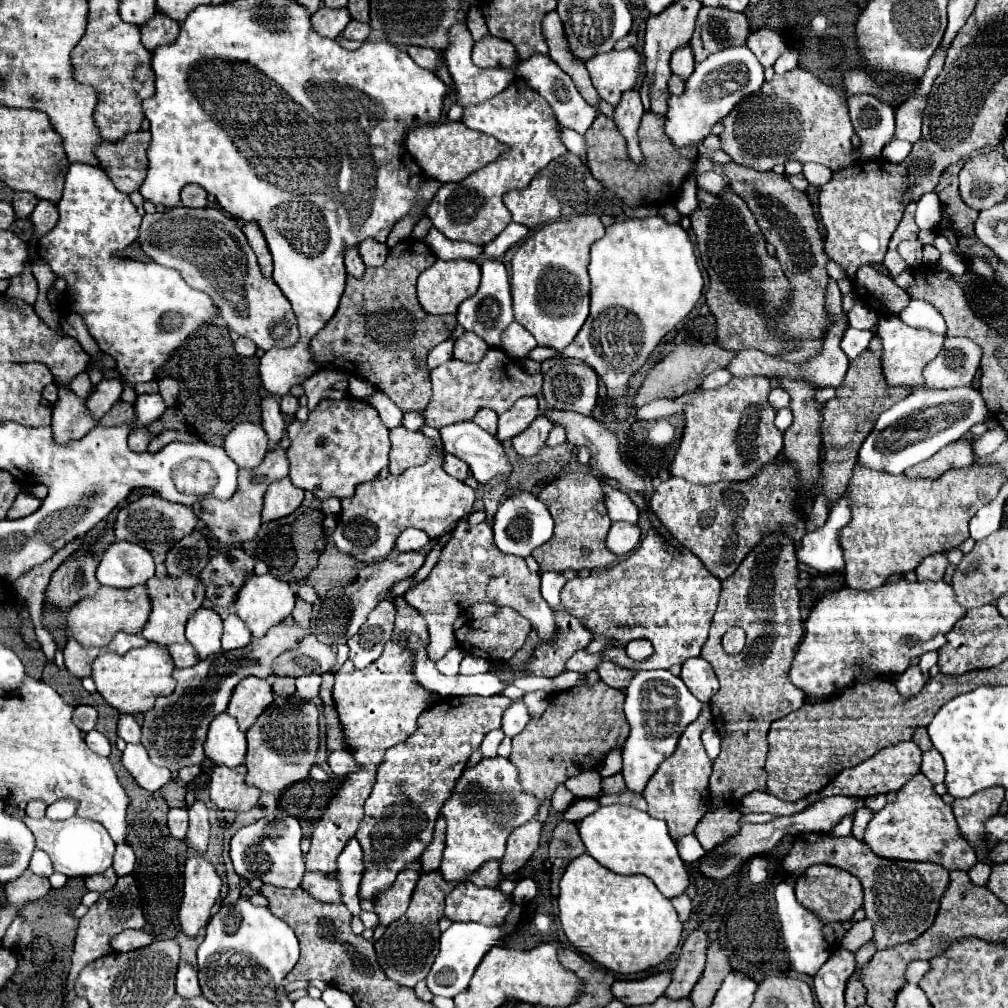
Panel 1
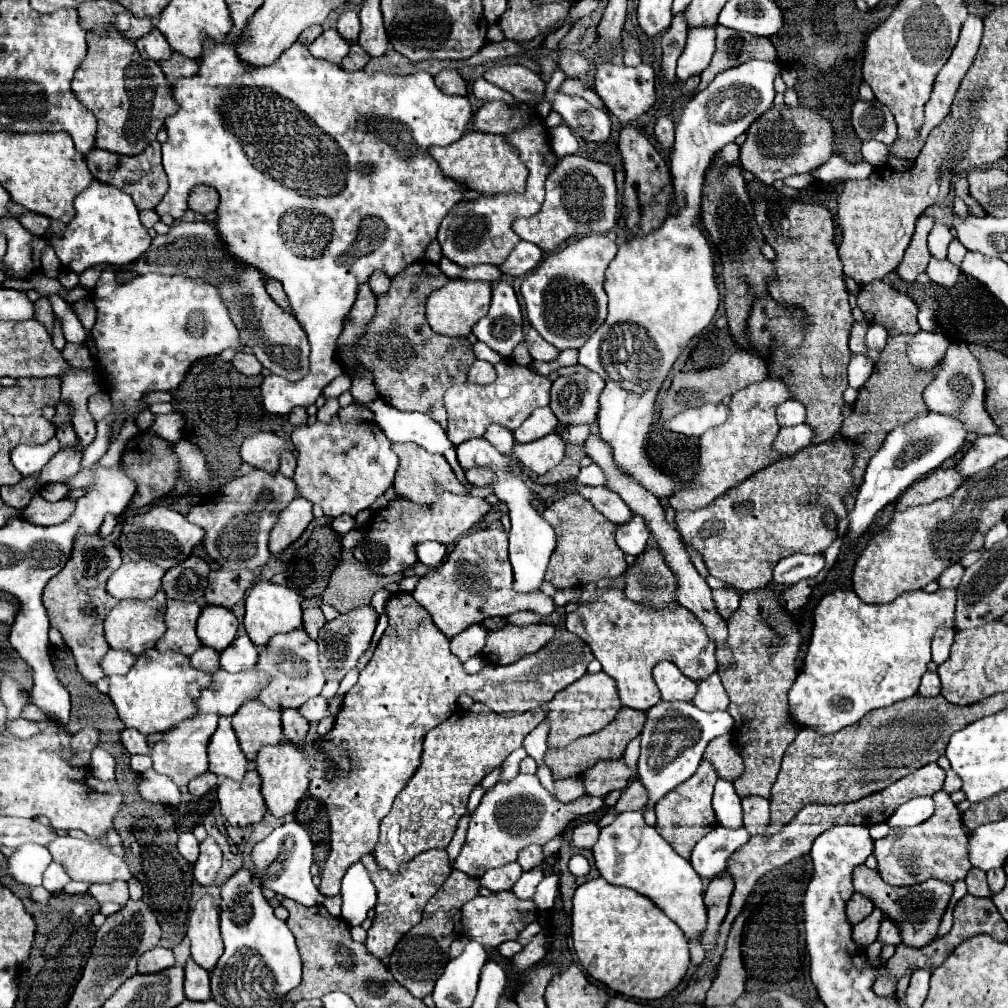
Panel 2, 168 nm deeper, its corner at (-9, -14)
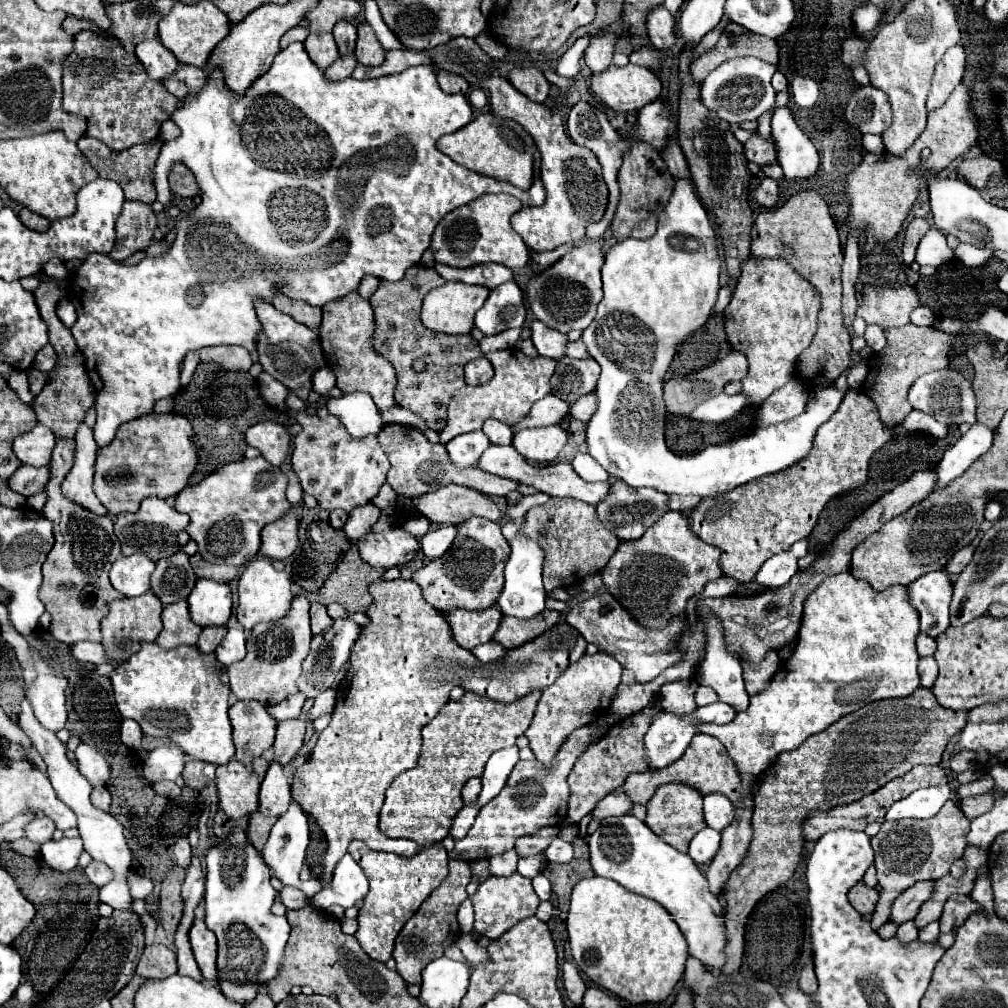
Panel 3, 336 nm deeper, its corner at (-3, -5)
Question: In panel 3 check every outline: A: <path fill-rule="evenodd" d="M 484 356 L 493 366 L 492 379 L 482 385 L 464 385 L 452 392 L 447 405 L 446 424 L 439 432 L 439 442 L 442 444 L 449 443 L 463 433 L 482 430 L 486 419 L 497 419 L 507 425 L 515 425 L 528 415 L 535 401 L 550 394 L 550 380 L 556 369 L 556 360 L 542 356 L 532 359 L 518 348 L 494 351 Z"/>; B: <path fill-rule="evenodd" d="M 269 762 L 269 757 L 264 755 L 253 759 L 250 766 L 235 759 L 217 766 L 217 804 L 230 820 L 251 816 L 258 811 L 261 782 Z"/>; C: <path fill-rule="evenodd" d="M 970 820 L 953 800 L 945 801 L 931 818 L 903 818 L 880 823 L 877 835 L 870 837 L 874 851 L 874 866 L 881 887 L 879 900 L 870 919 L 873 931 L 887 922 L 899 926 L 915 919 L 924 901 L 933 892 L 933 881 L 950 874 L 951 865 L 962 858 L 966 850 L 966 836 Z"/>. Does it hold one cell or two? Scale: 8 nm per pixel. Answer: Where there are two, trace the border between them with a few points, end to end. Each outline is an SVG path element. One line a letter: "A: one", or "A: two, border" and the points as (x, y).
A: one
B: one
C: two, border (932, 881), (930, 879), (919, 880), (903, 890), (889, 907), (888, 921)

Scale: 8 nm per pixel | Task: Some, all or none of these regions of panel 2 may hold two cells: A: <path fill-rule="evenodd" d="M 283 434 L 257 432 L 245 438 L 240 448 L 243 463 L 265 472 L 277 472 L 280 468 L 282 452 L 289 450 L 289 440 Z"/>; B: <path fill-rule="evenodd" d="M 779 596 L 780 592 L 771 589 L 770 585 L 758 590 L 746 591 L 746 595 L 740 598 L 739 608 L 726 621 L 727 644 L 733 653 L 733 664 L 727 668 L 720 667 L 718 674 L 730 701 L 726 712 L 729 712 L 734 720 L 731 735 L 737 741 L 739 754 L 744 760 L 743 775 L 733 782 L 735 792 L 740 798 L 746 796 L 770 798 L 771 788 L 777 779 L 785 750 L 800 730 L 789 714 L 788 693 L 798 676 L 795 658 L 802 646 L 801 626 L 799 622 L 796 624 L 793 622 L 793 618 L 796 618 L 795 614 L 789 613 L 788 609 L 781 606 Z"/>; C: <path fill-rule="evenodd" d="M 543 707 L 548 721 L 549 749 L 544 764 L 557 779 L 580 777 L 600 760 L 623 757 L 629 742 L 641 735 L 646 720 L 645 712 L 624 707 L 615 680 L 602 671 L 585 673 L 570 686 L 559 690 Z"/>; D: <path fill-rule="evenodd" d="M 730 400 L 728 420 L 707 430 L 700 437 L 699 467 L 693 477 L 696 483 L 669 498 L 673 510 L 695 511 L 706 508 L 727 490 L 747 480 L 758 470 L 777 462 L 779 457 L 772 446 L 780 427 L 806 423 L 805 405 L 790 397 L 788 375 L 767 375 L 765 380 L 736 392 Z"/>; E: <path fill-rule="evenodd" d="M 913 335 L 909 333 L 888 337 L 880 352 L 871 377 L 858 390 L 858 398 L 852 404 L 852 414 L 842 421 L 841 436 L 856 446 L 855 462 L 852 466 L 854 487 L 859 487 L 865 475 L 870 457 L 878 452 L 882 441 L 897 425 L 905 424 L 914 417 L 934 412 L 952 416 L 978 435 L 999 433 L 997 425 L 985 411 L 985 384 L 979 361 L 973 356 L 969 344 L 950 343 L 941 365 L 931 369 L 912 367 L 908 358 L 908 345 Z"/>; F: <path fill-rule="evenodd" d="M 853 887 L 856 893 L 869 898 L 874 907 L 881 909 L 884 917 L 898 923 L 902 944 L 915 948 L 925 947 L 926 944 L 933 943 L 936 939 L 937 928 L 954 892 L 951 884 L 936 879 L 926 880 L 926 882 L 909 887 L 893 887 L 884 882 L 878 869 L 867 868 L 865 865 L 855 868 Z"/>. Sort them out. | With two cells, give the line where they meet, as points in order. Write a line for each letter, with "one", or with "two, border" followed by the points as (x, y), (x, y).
A: one
B: one
C: two, border (624, 707), (603, 729), (577, 737), (563, 747), (551, 748), (549, 750)
D: two, border (790, 397), (783, 401), (775, 410), (776, 422), (780, 426)
E: two, border (938, 367), (936, 374), (921, 394), (928, 411)
F: one

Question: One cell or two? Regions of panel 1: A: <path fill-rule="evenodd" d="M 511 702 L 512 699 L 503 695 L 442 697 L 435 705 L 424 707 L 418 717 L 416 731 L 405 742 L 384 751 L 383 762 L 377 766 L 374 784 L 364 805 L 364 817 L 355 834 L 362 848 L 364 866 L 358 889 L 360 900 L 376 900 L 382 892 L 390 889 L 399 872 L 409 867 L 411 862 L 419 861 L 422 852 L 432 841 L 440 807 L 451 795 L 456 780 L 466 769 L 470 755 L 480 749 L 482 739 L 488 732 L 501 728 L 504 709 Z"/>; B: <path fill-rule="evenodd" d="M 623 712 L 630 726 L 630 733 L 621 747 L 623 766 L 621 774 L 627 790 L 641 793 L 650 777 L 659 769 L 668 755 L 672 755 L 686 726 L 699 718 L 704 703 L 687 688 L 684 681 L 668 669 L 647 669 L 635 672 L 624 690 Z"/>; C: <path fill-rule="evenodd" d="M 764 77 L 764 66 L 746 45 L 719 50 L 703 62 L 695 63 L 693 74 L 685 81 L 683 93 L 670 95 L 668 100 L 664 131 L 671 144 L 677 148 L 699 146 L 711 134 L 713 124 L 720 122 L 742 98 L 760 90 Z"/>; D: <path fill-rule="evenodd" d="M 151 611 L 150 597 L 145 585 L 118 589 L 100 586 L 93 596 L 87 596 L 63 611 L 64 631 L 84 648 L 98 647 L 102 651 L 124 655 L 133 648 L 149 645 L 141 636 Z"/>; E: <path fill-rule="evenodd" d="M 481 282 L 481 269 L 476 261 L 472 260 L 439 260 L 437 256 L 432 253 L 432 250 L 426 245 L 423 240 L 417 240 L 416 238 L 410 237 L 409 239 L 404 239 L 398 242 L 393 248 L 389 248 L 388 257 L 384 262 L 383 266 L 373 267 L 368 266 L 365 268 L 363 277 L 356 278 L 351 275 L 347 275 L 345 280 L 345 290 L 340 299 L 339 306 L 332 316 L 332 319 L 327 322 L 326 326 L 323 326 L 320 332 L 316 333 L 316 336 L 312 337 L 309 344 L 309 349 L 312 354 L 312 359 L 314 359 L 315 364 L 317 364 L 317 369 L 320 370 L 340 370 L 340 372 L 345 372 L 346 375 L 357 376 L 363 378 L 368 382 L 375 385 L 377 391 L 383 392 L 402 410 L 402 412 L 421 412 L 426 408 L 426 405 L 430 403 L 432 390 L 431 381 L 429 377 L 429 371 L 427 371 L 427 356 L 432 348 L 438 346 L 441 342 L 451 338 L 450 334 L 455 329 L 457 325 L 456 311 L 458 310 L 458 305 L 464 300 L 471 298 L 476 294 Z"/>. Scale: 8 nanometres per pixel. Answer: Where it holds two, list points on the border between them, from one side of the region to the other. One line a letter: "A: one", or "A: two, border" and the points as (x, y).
A: one
B: one
C: one
D: two, border (140, 633), (120, 631), (108, 643), (106, 646), (107, 650)
E: two, border (437, 259), (417, 276), (416, 297), (419, 305), (429, 313), (452, 313), (454, 315)

